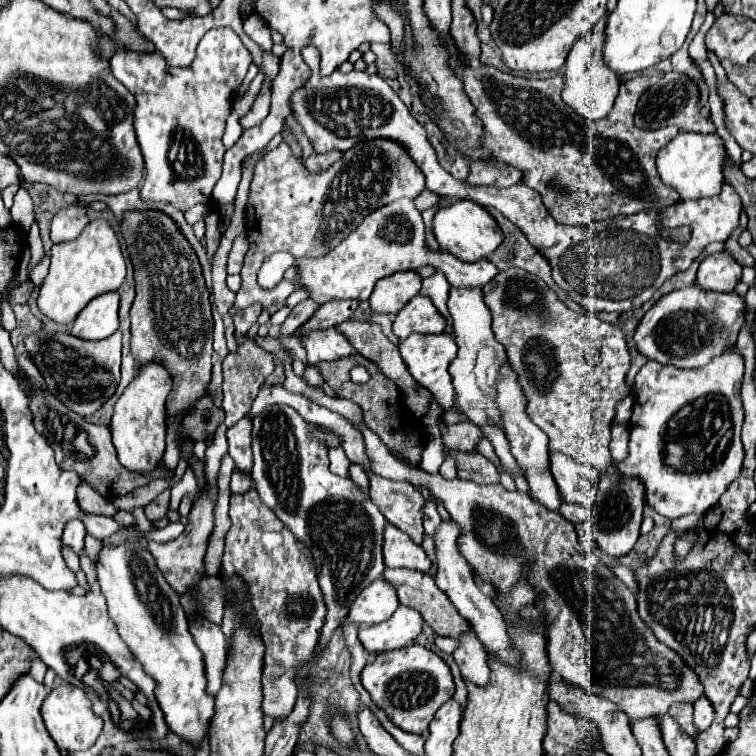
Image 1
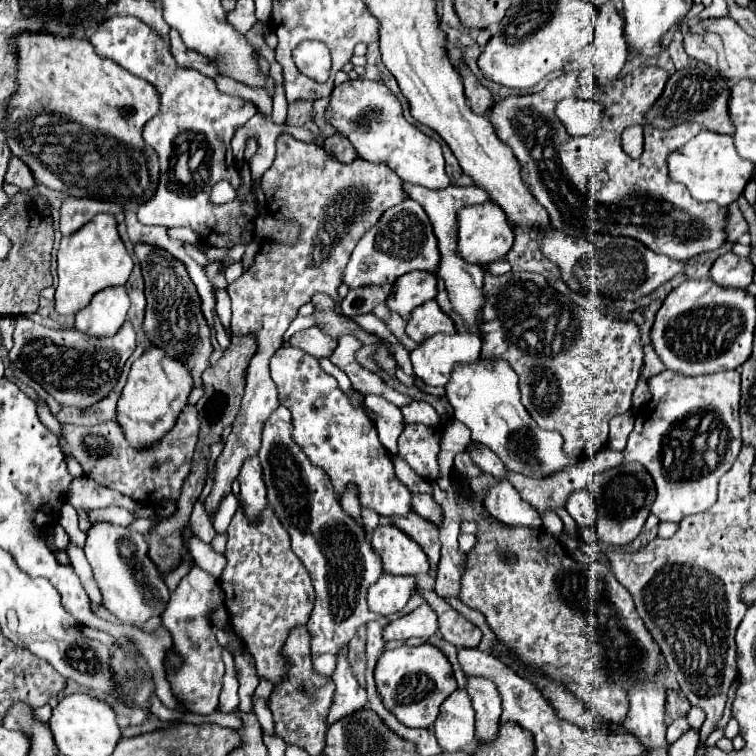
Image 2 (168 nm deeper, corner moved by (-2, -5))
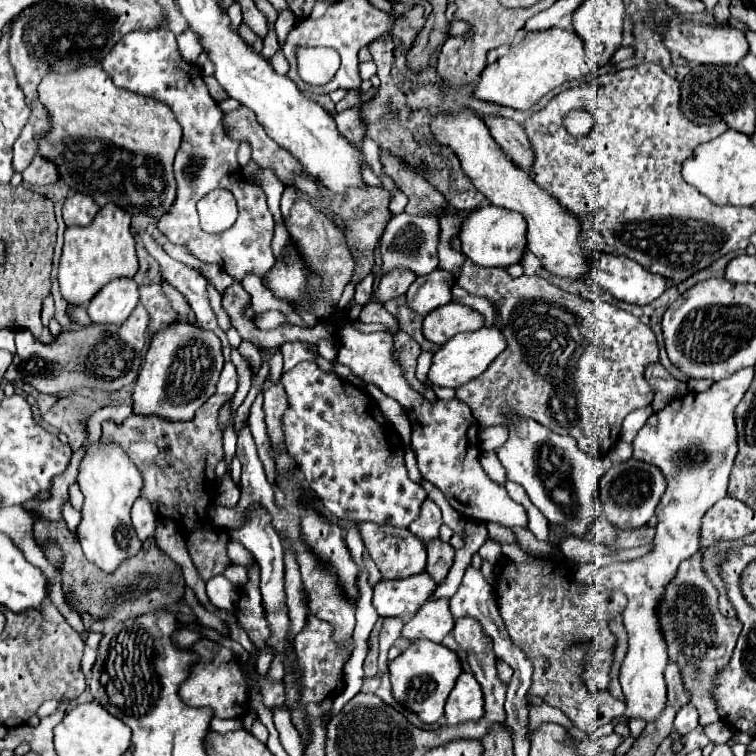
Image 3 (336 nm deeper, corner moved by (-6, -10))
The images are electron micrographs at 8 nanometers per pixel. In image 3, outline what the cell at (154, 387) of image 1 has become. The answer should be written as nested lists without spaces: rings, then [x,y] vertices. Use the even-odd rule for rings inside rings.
[[[172,322],[162,332],[152,336],[144,366],[134,384],[132,404],[136,414],[156,414],[168,420],[190,420],[196,410],[216,392],[216,382],[224,368],[220,338],[198,326],[186,322]]]

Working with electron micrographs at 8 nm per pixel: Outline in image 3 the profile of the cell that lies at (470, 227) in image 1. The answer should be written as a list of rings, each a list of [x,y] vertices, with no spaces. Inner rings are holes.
[[[494,204],[482,206],[468,214],[462,222],[460,230],[462,252],[470,256],[470,260],[478,266],[510,266],[518,264],[526,252],[526,220],[518,212],[510,212],[506,208],[498,208]]]

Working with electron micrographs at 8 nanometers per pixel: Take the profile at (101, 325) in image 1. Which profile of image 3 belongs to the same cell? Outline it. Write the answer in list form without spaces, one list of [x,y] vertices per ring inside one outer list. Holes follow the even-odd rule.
[[[122,278],[106,284],[106,288],[90,300],[86,310],[94,324],[122,324],[136,308],[138,300],[140,294],[134,278]]]

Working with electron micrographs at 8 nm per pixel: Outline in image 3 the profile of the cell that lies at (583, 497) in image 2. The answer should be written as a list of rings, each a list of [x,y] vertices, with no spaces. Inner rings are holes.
[[[598,518],[588,528],[588,532],[592,534],[592,540],[596,544],[604,544],[604,546],[612,546],[616,542],[616,536],[618,536],[618,528],[614,528],[606,518]]]

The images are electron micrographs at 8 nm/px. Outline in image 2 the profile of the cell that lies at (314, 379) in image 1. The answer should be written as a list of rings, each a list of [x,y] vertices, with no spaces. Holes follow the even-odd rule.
[[[282,347],[270,357],[270,375],[278,385],[280,403],[292,413],[294,441],[314,465],[328,473],[336,495],[340,497],[344,487],[354,483],[360,491],[360,505],[374,509],[384,519],[406,515],[410,511],[410,491],[394,475],[394,465],[378,441],[376,427],[364,411],[352,407],[338,389],[336,379],[320,367],[318,359],[296,347]]]

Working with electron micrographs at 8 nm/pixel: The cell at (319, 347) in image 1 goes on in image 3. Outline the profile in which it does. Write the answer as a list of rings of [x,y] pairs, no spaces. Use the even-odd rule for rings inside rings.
[[[286,342],[286,344],[282,344],[280,350],[282,350],[282,358],[284,358],[282,372],[288,372],[290,368],[294,368],[296,364],[300,364],[304,360],[314,360],[314,354],[310,354],[306,344],[302,344],[302,342]]]

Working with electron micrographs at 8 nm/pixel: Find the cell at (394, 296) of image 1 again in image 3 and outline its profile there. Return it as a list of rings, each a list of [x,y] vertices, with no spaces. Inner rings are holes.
[[[434,270],[426,276],[418,276],[416,282],[408,288],[406,300],[412,310],[418,314],[428,314],[452,300],[452,288],[456,276],[446,270]]]

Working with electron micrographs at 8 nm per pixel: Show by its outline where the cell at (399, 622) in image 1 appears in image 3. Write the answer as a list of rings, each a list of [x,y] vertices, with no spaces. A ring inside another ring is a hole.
[[[428,600],[402,628],[402,636],[408,640],[426,638],[442,642],[442,638],[454,628],[454,616],[450,614],[450,600]]]

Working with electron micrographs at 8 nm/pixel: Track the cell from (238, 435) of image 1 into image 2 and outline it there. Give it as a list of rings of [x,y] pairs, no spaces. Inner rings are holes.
[[[258,457],[246,459],[242,463],[242,471],[238,473],[240,481],[240,499],[244,503],[244,511],[250,519],[258,519],[260,511],[266,507],[266,487],[262,481],[262,467]]]

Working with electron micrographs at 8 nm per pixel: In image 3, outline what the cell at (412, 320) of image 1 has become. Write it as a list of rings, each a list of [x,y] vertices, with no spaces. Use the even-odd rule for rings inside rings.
[[[450,302],[446,306],[440,306],[432,310],[424,318],[424,336],[432,340],[434,344],[444,344],[458,332],[478,330],[484,326],[484,320],[478,312],[472,312],[472,308],[466,308],[458,302]]]

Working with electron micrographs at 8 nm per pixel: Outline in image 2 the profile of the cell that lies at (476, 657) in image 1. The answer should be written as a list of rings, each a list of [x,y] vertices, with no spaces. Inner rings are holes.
[[[466,675],[466,691],[476,711],[476,741],[492,741],[498,733],[502,697],[492,679]]]

